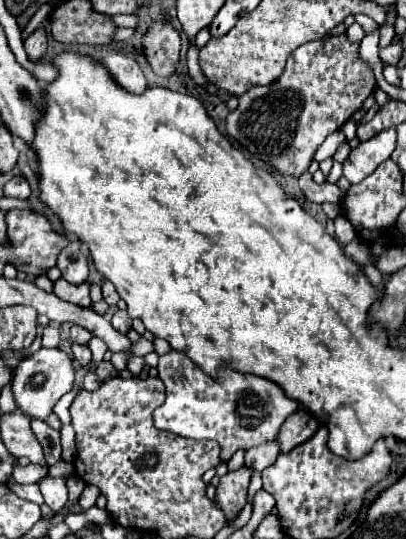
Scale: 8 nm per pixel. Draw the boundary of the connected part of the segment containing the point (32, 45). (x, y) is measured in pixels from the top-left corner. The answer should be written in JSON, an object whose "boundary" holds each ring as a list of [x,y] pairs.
{"boundary":[[[39,27],[33,35],[29,35],[29,39],[23,43],[25,45],[25,51],[27,51],[27,57],[29,61],[37,63],[45,51],[47,51],[47,37],[45,37],[45,29]]]}

